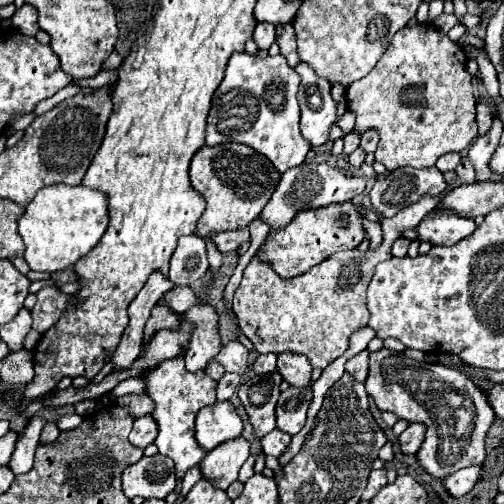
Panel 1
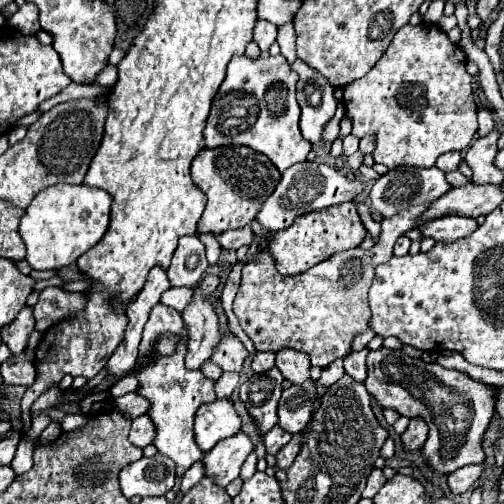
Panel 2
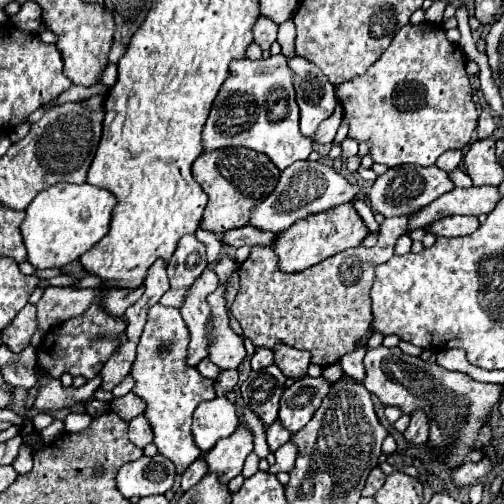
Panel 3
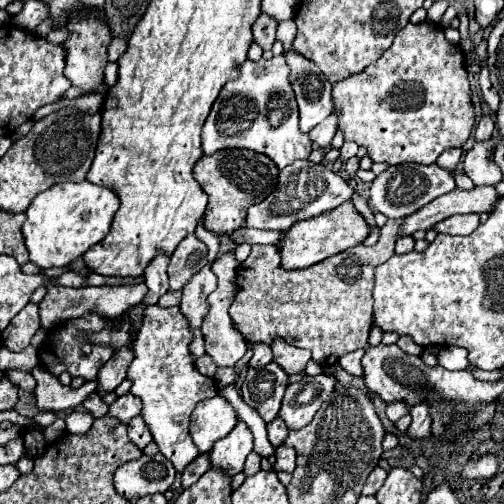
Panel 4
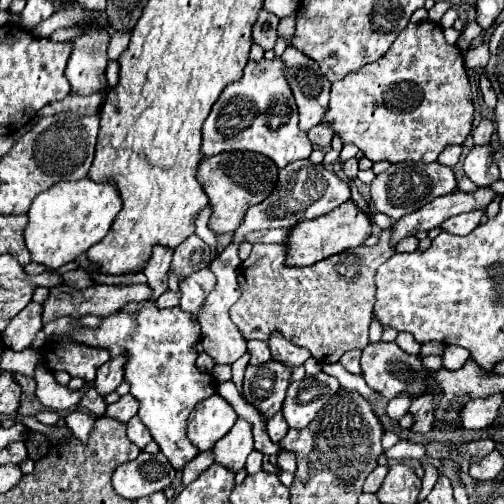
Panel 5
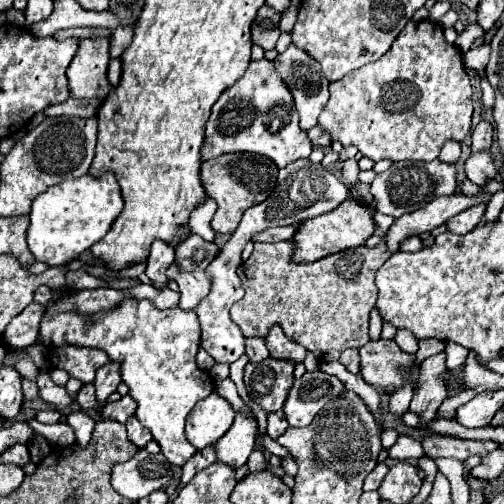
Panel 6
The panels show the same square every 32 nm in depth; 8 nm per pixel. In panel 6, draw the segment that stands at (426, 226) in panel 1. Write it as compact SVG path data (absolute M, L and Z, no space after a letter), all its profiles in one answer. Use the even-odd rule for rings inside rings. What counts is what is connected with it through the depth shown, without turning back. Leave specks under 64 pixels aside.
M486 204L470 206L468 210L456 214L452 220L448 220L446 226L448 226L448 230L454 232L454 234L466 234L466 232L474 230L476 224L480 224L480 218L484 216L484 210L486 210Z

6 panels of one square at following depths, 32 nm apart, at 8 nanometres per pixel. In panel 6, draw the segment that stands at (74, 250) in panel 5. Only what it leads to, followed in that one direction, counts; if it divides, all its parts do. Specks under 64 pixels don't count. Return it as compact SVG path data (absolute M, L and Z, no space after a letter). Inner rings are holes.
M104 172L102 176L84 174L82 178L64 180L62 184L50 186L32 202L28 248L36 260L48 266L66 264L104 238L122 208L124 200L114 172Z

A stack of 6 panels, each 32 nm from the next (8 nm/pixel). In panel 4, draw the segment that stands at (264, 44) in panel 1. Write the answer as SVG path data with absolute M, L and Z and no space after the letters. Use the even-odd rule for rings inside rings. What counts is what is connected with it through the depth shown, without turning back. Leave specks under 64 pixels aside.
M260 14L258 20L254 22L252 30L254 30L254 42L262 48L262 50L272 50L274 42L276 42L276 18L272 18L270 14Z

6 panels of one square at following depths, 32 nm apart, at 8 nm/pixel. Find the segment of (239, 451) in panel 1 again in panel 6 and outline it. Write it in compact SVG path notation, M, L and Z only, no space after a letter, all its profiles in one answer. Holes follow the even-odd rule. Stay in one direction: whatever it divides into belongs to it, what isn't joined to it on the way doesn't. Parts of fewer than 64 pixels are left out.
M236 412L236 418L230 430L216 442L218 460L230 464L232 468L242 466L248 460L250 452L254 450L256 428L258 424L252 414Z

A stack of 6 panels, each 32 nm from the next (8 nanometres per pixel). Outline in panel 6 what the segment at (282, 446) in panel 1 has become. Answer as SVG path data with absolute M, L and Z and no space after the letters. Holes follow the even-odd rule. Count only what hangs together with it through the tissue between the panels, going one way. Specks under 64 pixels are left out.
M284 410L268 414L268 436L270 438L278 438L280 434L286 432L286 428L288 428L288 420L284 418Z

